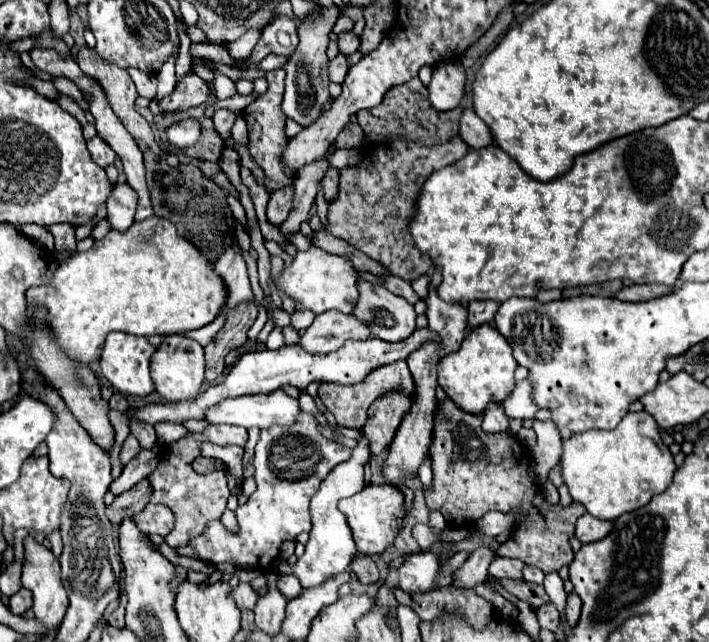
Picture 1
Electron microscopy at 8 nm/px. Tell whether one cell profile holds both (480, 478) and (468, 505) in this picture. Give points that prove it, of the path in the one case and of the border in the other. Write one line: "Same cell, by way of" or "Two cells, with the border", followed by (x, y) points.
Same cell, by way of (471, 491)

